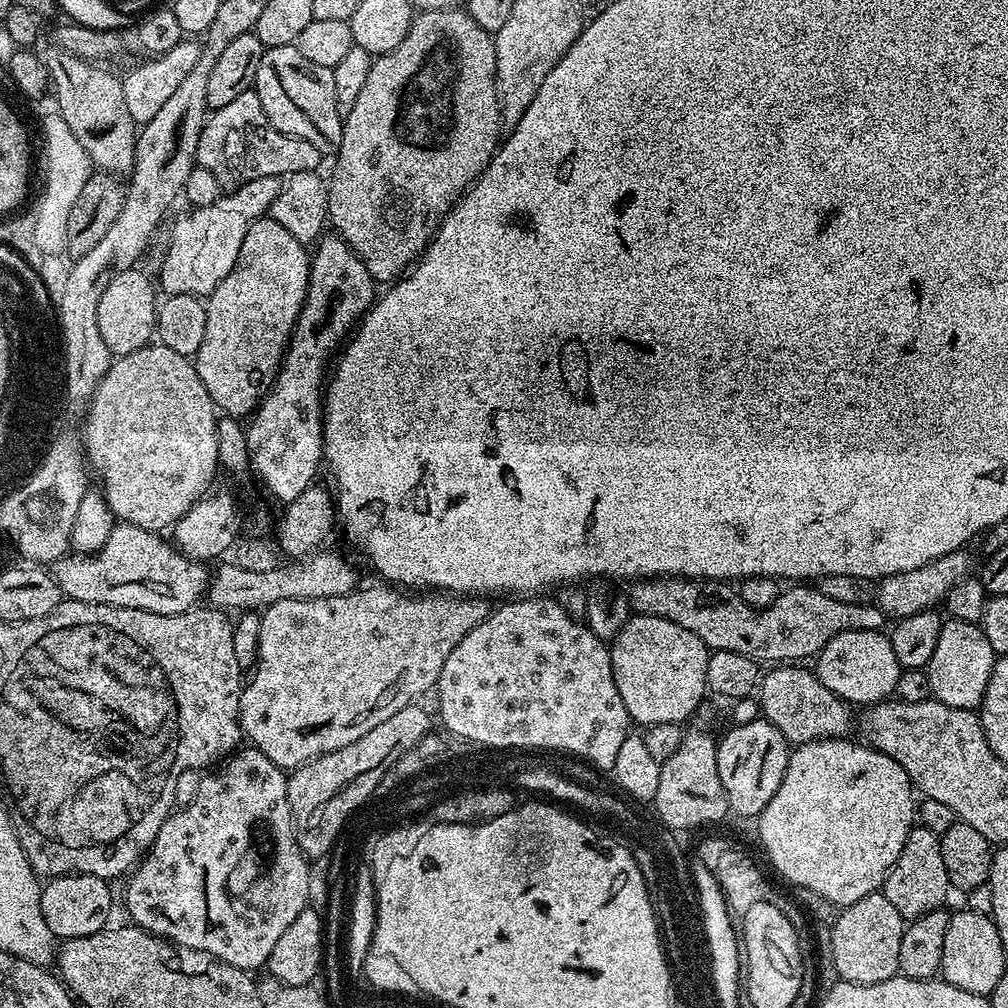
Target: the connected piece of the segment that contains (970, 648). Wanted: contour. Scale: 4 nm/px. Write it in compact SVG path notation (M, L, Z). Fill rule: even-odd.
M945 619L940 625L938 643L934 645L934 655L930 657L930 662L926 669L930 678L933 697L941 700L948 708L979 709L997 659L998 653L991 648L990 641L986 638L986 634L980 624L971 624L965 620Z

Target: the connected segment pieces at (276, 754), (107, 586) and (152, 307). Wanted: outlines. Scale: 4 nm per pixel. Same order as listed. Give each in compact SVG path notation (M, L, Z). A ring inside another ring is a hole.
M376 582L373 588L357 587L355 590L347 592L344 596L331 596L330 598L314 598L313 600L279 600L268 605L263 609L261 620L261 634L258 636L257 660L255 667L250 672L252 681L245 683L240 689L240 727L243 735L246 737L247 743L253 748L257 748L262 754L266 754L266 758L270 758L270 762L274 762L278 767L291 770L299 768L301 764L307 764L309 760L316 760L319 756L330 754L334 750L342 750L342 746L350 746L350 742L358 742L358 738L362 738L362 734L370 734L370 730L374 730L374 726L379 726L382 722L386 722L386 718L394 718L394 714L398 714L398 710L407 708L409 704L419 701L423 692L431 693L436 687L438 678L442 674L442 666L446 662L446 658L450 658L450 650L454 650L454 646L458 646L458 642L462 642L462 638L466 638L466 634L470 630L474 630L474 626L478 626L478 622L482 622L490 611L490 604L487 599L473 598L468 594L449 594L443 590L428 590L423 594L413 594L408 590L401 590L396 586L389 586L384 582Z
M117 523L98 551L65 554L55 561L56 584L69 600L137 608L163 616L186 612L201 603L210 572L201 561L177 552L175 543L164 538L133 524Z
M135 267L118 274L118 278L106 286L102 302L98 302L98 330L102 330L102 339L116 358L148 347L156 332L158 288L153 277L151 280L146 273L140 271L139 267Z

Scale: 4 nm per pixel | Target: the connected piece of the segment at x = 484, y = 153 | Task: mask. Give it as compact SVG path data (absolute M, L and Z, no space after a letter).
M447 8L446 10L438 10L437 12L420 12L413 15L412 25L406 34L406 38L402 38L402 42L398 42L398 46L392 52L387 52L384 56L377 56L372 61L372 69L370 75L366 78L366 83L362 86L362 91L359 92L358 98L354 101L354 106L350 106L350 110L342 117L344 125L342 126L342 142L339 150L334 154L336 165L332 168L332 176L328 180L328 224L333 228L335 235L339 236L341 240L345 240L348 245L356 251L356 256L362 258L362 262L366 266L366 270L370 270L370 274L381 285L388 286L393 282L401 279L407 273L408 269L419 260L422 253L428 248L428 244L432 241L437 230L440 228L440 223L444 221L444 217L448 215L450 209L456 207L456 203L460 201L460 197L476 183L477 178L484 173L488 163L492 160L492 156L496 153L496 149L502 140L502 132L500 136L500 128L502 129L502 105L498 95L498 81L496 79L496 42L493 33L482 30L478 26L478 22L474 22L474 18L468 16L464 8Z

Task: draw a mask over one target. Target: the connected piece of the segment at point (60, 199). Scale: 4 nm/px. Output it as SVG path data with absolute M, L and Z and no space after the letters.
M52 114L44 120L44 189L40 192L40 201L34 210L34 241L45 257L56 258L56 255L67 249L66 226L70 222L70 210L82 186L91 178L94 171L92 159L82 150L82 142L74 138L74 130L66 126L59 114Z

